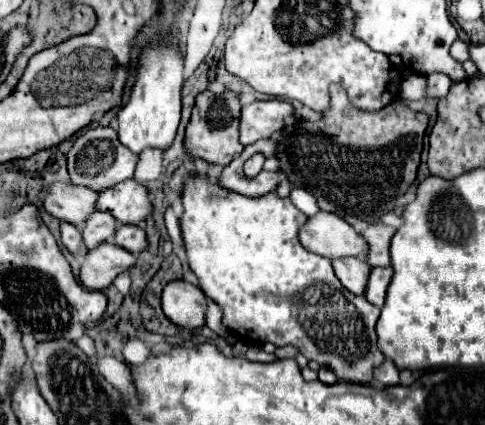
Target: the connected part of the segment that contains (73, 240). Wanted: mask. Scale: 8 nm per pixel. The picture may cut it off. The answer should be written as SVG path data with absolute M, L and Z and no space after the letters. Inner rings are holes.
M62 221L60 231L62 231L62 243L64 243L64 247L66 247L76 259L84 259L86 253L88 253L88 247L84 245L82 231L80 231L76 225L66 223L66 221Z

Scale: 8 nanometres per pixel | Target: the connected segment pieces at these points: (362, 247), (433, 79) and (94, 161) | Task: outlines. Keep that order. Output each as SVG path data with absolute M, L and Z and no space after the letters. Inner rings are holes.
M320 211L310 217L308 223L300 231L302 245L326 259L342 259L342 257L362 257L368 255L366 239L354 231L342 217Z
M440 73L428 75L428 91L426 93L428 93L428 97L440 99L440 97L444 97L448 93L450 85L452 85L452 81L446 75L440 75Z
M96 127L84 131L68 153L68 173L72 183L90 187L94 191L104 191L120 181L132 179L136 163L138 163L138 155L132 155L132 151L128 151L118 141L118 135L112 127Z

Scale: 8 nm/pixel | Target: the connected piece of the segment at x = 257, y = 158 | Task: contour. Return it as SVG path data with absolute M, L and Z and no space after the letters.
M260 153L252 155L252 157L244 163L244 173L246 173L246 177L256 177L256 175L262 171L262 165L264 165L264 155L260 155Z

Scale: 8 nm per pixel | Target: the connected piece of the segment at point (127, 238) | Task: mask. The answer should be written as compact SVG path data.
M118 225L118 231L112 239L116 245L132 251L134 255L142 253L148 247L148 239L146 239L146 231L136 227L136 225Z

